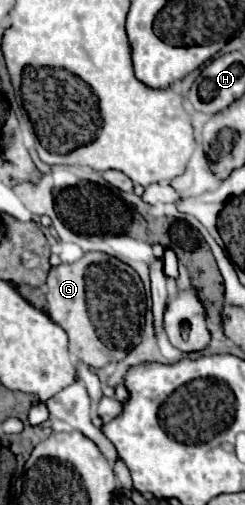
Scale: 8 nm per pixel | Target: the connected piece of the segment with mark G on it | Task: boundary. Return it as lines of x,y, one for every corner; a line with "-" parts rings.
90,251
76,263
54,267
46,287
50,317
66,331
70,353
86,365
100,369
112,361
120,361
140,341
146,293
138,273
120,259

